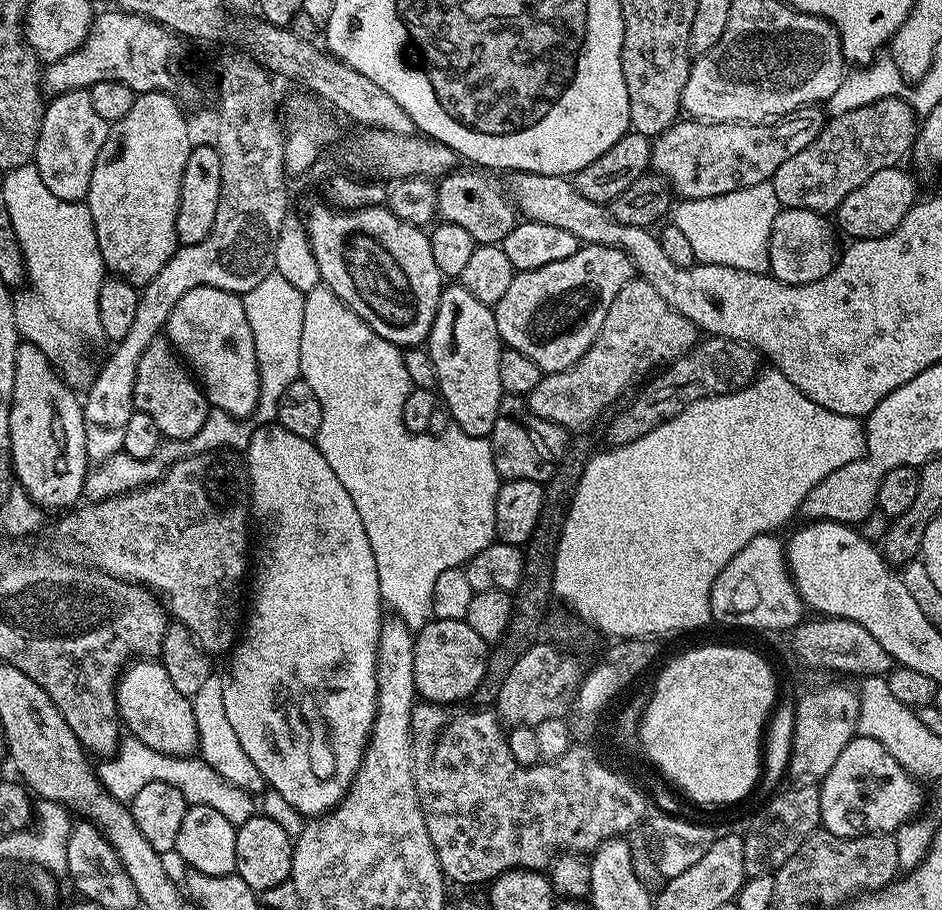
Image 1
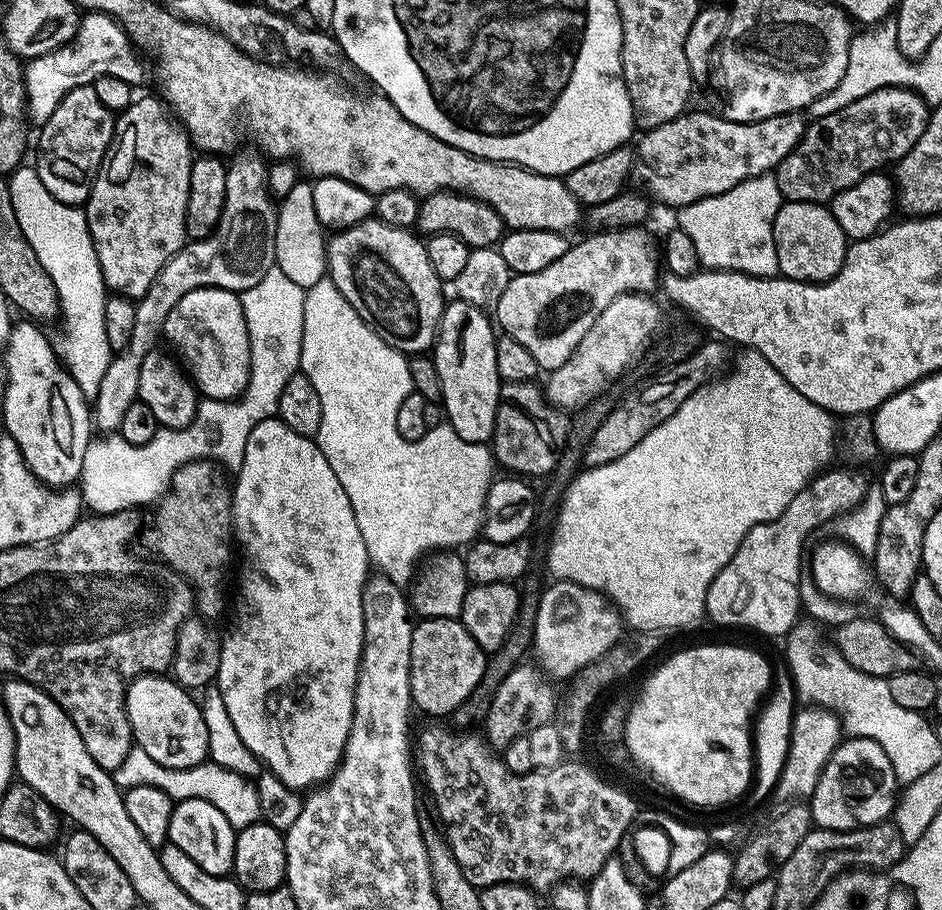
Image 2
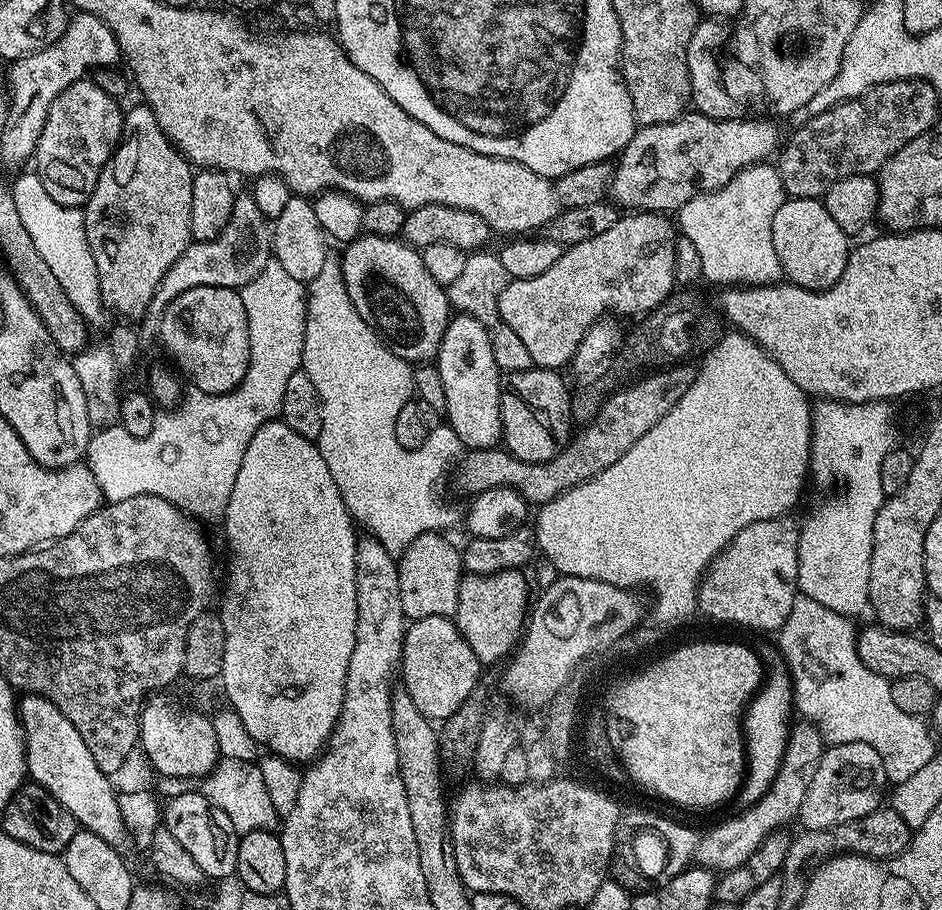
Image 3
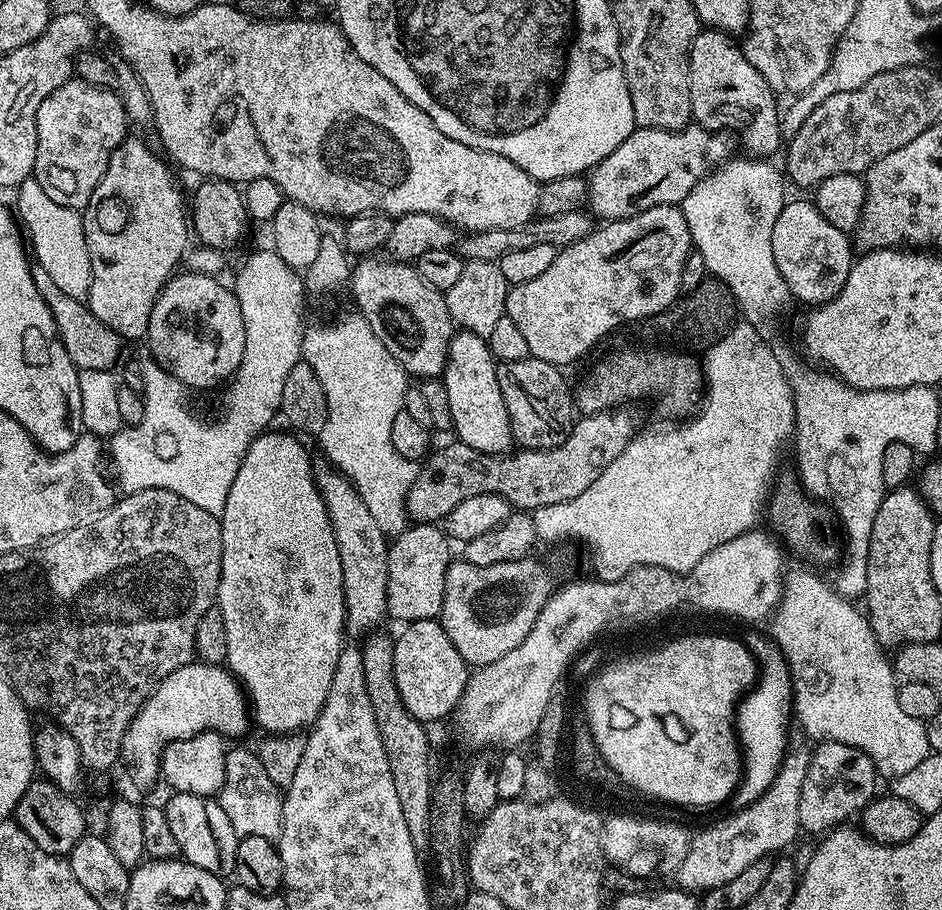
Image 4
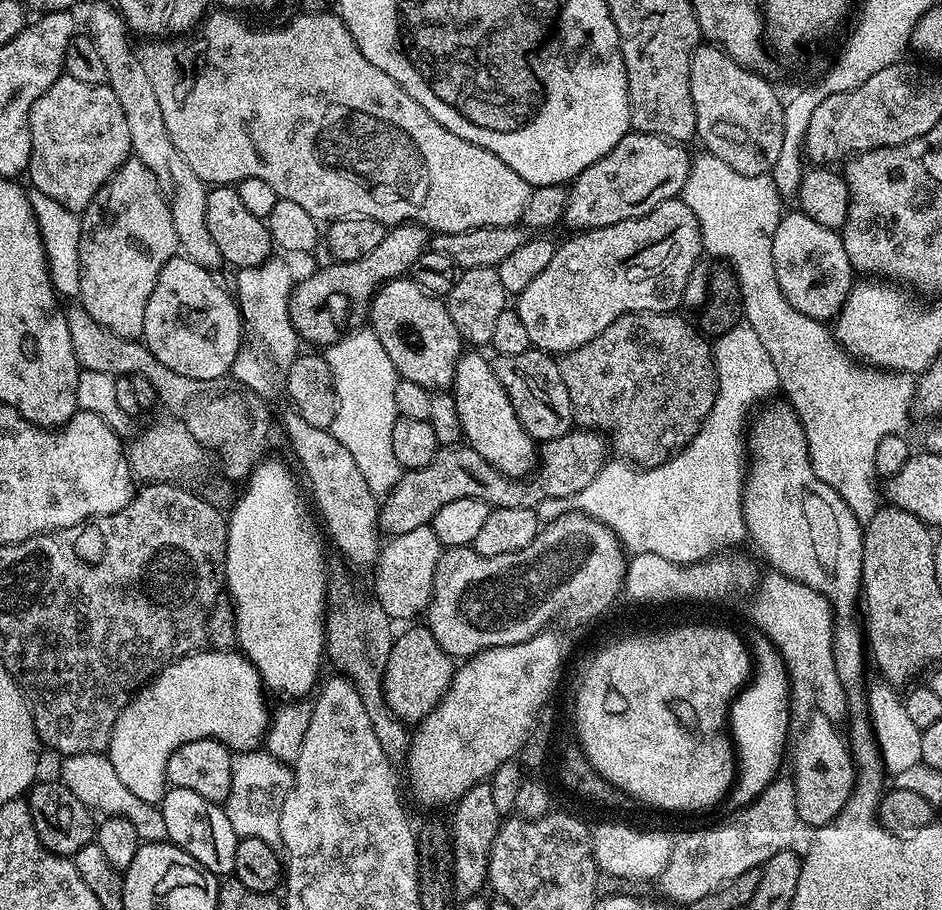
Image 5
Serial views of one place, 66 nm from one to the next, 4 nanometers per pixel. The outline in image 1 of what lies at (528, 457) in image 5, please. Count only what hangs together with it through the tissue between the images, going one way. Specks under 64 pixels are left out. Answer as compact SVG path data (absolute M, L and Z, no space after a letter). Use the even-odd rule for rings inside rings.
M459 282L449 284L452 285L449 288L447 285L440 293L434 326L426 341L427 350L434 362L434 370L436 371L438 396L447 406L449 414L452 415L452 422L455 427L471 436L488 438L491 437L494 430L494 418L498 418L502 399L500 383L498 382L498 358L500 357L502 341L498 334L496 313L489 305L478 302L478 298L474 298L474 294L470 294L470 290L466 290L463 284Z

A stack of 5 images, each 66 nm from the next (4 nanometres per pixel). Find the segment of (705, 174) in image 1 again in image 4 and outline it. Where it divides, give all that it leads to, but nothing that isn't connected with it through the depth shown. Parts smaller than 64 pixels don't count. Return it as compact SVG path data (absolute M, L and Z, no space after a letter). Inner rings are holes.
M695 122L677 132L637 128L624 139L622 146L618 146L610 154L606 154L606 158L602 158L602 162L598 162L595 168L591 169L590 175L587 177L587 207L590 209L591 215L596 218L601 216L599 219L607 222L625 220L634 214L642 214L642 210L650 210L654 206L683 205L686 194L690 194L690 190L694 190L694 186L698 186L700 179L729 159L728 140L729 137L725 133L711 132L701 128Z

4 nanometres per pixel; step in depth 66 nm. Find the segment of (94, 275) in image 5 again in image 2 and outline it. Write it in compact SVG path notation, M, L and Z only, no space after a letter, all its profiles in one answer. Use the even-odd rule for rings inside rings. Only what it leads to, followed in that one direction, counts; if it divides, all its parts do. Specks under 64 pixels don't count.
M144 96L141 100L140 97L133 99L129 108L116 116L116 134L112 138L112 145L108 148L108 157L100 165L100 172L96 175L96 181L92 183L92 192L86 201L88 225L94 242L94 250L98 254L98 266L102 270L104 286L109 293L125 296L133 302L142 299L146 290L150 290L154 278L158 278L158 274L166 266L166 262L170 262L170 258L174 258L174 254L178 254L178 250L182 250L190 240L188 234L188 199L190 198L190 170L194 159L194 145L188 139L187 130L180 125L179 120L176 119L163 99L153 96Z

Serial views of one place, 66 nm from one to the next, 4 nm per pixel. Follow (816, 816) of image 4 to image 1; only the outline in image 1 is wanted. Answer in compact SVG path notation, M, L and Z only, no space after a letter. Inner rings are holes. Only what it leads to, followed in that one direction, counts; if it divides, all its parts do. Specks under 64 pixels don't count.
M855 735L838 754L838 762L830 766L820 790L820 823L823 831L835 836L867 836L892 834L906 821L921 811L926 796L920 793L919 783L914 782L908 771L874 738Z

